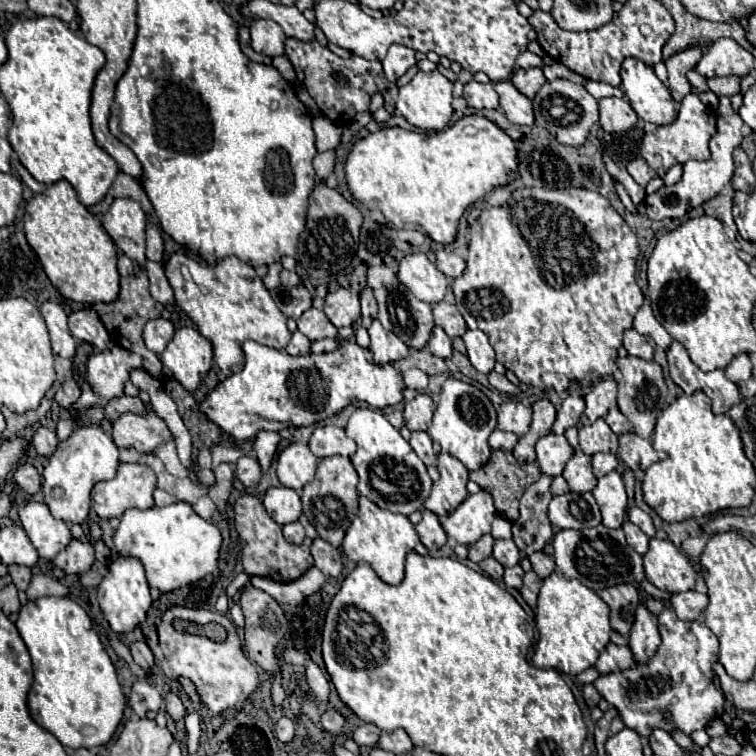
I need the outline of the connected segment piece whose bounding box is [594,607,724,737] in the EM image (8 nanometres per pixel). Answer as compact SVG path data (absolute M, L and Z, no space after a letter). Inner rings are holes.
M666 607L658 617L658 631L662 643L646 665L634 665L632 669L602 675L594 681L598 693L618 709L624 719L624 725L638 731L642 737L654 727L672 731L674 727L690 735L696 729L704 729L710 719L724 713L724 695L714 685L714 663L718 661L718 639L716 635L696 623L680 621L670 607ZM662 711L670 711L672 719L664 721Z

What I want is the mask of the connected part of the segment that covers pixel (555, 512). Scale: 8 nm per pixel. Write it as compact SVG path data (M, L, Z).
M566 493L566 495L560 495L560 497L554 497L548 505L548 519L554 527L558 529L582 529L582 527L592 527L592 525L586 525L582 521L578 521L572 513L570 513L570 503L574 501L574 497L580 497L578 493Z

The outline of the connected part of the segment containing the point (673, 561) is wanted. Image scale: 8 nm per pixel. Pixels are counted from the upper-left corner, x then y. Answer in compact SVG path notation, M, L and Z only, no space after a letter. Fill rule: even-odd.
M650 539L650 549L644 555L644 571L650 583L668 593L690 591L698 579L690 559L670 539Z

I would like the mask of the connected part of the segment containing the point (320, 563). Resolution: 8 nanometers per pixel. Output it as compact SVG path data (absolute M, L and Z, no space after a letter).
M314 539L310 553L314 557L314 565L326 575L326 577L338 577L342 571L342 555L338 549L334 549L324 539Z

